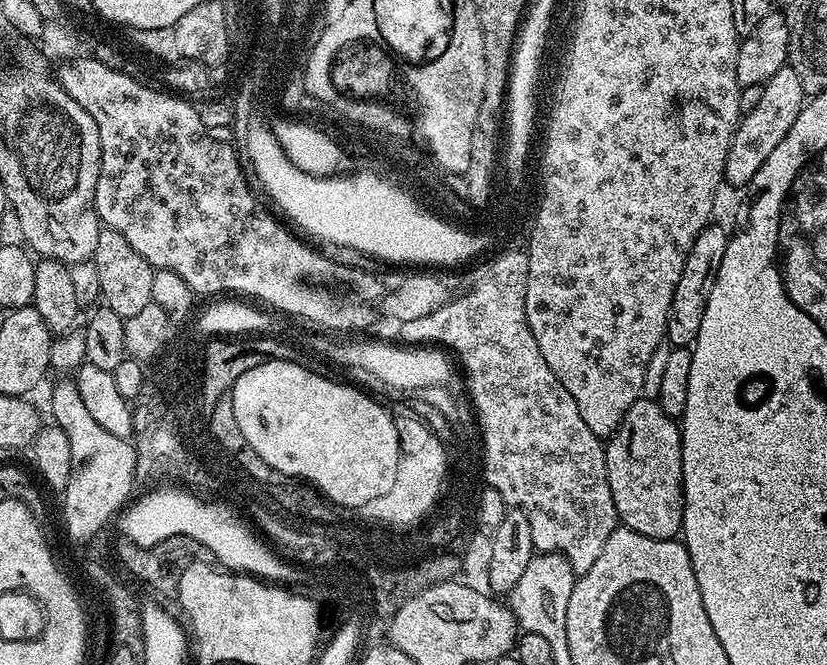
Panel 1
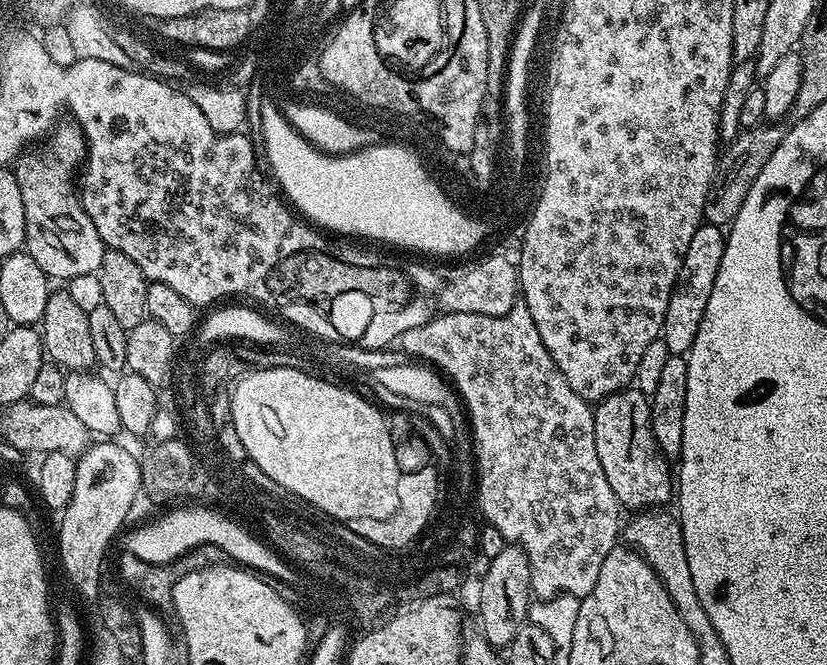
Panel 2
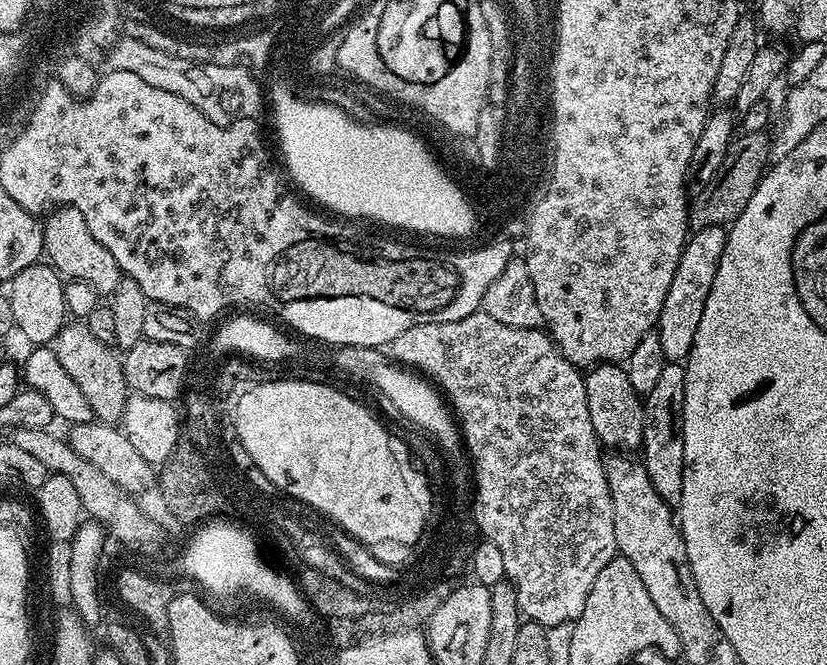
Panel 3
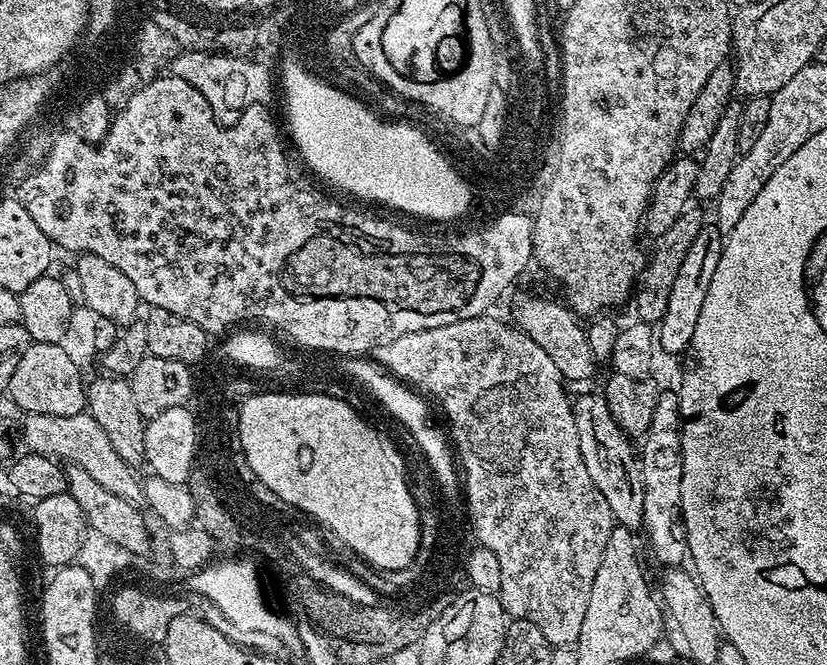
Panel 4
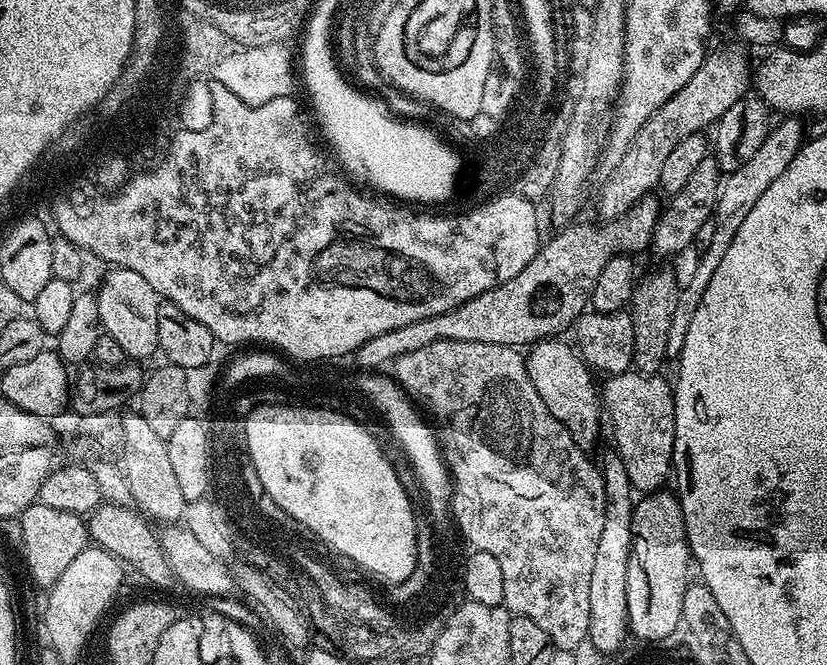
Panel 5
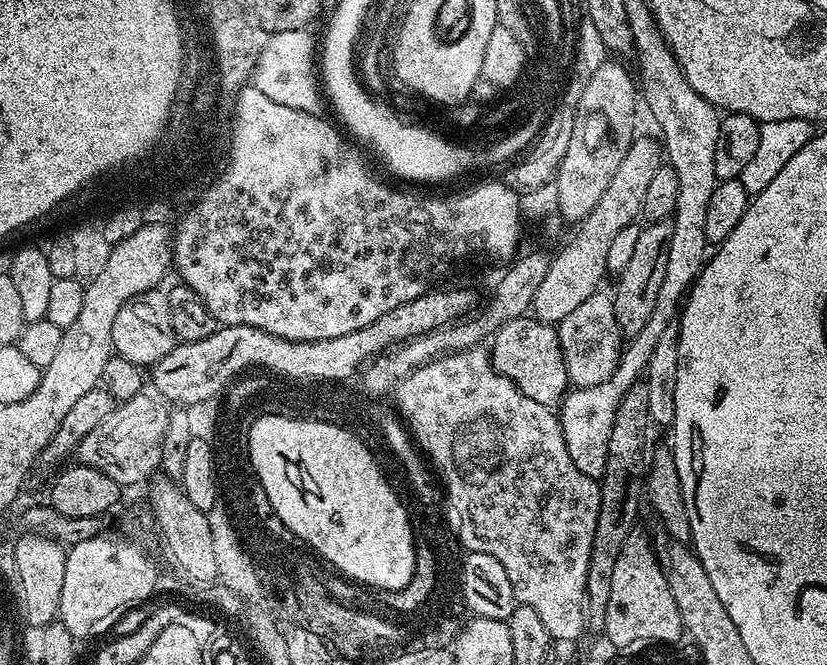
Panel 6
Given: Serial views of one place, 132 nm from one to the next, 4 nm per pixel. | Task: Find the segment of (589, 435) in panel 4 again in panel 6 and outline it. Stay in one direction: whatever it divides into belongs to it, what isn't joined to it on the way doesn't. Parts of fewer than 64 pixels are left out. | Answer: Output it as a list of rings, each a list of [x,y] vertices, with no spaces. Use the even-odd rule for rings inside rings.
[[[531,315],[520,316],[498,329],[491,337],[491,344],[492,364],[498,374],[510,378],[510,382],[514,382],[514,386],[518,386],[526,398],[534,398],[534,402],[542,402],[542,406],[555,409],[570,390],[560,333],[553,325],[543,324]]]

